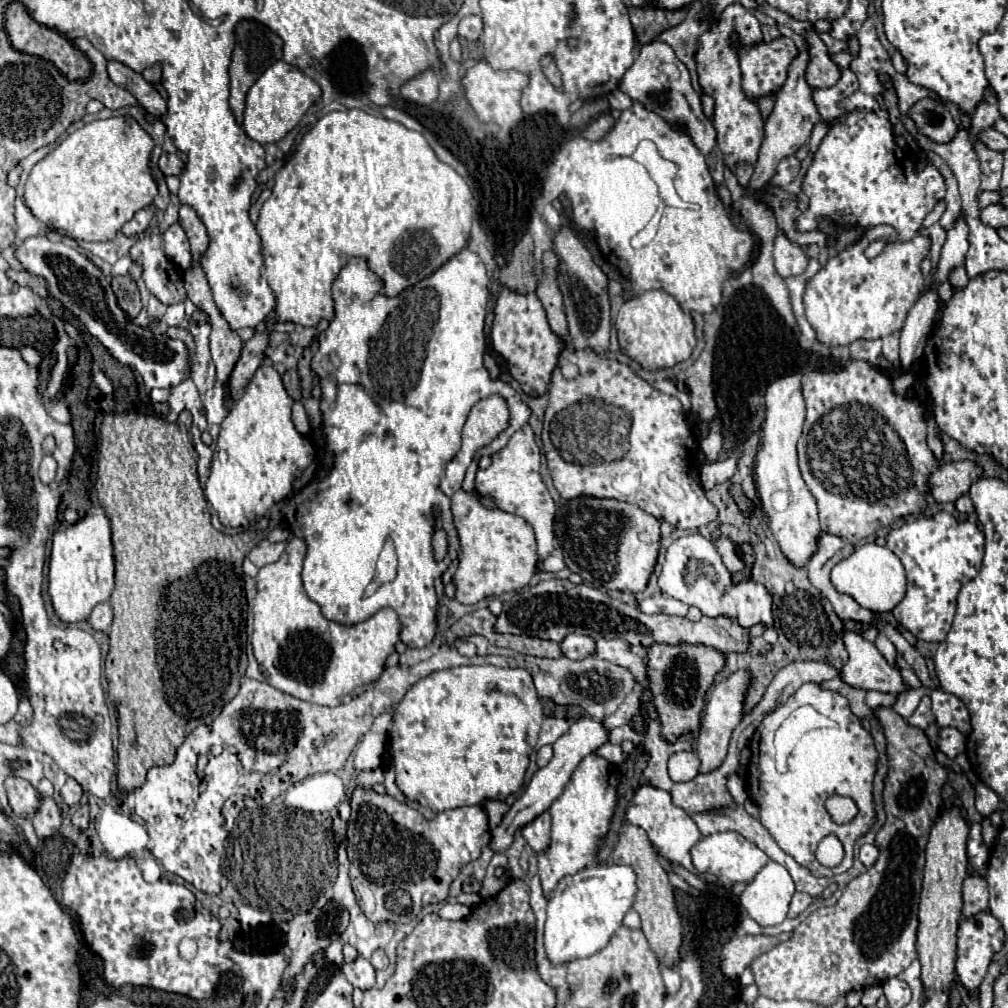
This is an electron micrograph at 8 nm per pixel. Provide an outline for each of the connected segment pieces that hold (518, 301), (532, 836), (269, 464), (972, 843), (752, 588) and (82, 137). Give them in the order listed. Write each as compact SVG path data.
M502 288L498 294L498 302L494 308L494 326L492 326L492 346L498 354L502 354L508 362L508 370L512 378L516 378L522 390L530 396L542 396L548 390L550 374L556 366L558 354L562 350L562 342L552 334L544 306L536 298L536 294L518 296L508 288Z
M542 812L540 816L536 816L530 824L526 824L522 828L522 836L526 838L526 842L536 850L544 850L546 844L550 842L550 814Z
M262 364L224 418L212 458L212 474L204 488L206 500L224 526L254 528L276 502L286 498L292 482L312 462L314 446L294 428L292 404L282 376L272 364Z
M970 824L966 851L969 864L976 870L974 872L985 876L990 852L982 840L982 826L980 824Z
M700 532L672 542L666 552L666 562L658 584L664 596L672 596L688 606L696 606L704 616L732 616L732 620L736 620L742 628L752 628L756 624L762 624L764 628L774 626L772 596L766 586L754 580L742 580L734 584L732 574L728 568L724 568L720 554L716 552L714 542Z
M132 116L84 124L32 168L24 192L26 204L40 222L76 240L112 240L134 212L150 206L158 194L148 166L152 148L152 136Z

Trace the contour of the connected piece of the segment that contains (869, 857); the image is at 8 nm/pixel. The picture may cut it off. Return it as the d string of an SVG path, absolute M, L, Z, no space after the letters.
M864 844L864 846L860 848L860 862L862 862L866 868L870 868L870 866L876 862L876 858L878 858L878 848L876 848L874 844Z

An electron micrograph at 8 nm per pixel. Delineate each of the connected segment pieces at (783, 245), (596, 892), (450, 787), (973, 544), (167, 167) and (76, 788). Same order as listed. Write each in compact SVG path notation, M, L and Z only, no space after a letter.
M778 232L776 248L774 248L774 262L776 262L778 274L782 278L788 278L788 276L798 276L806 270L808 256L804 254L802 246L792 244L792 240L784 236L784 232Z
M596 862L572 876L564 876L548 900L544 928L546 954L554 964L586 958L602 950L620 928L636 896L636 872L630 866Z
M456 666L432 672L418 680L400 700L392 716L392 748L396 758L396 784L406 798L442 812L458 806L482 804L484 798L506 800L522 788L530 754L536 748L544 720L542 700L526 668Z
M938 512L932 518L918 518L892 530L886 542L886 546L900 558L908 580L904 600L892 610L894 618L918 640L944 640L954 620L956 596L960 588L980 570L984 556L984 534L976 524L958 522L948 512Z
M162 154L160 156L160 170L166 174L166 176L170 176L170 174L174 174L174 176L180 176L182 174L182 168L184 168L184 162L176 156L176 154Z
M68 778L66 784L64 784L62 790L60 790L60 796L62 796L62 800L64 800L68 806L80 804L82 794L84 794L84 788L82 788L76 780L72 780L72 778Z

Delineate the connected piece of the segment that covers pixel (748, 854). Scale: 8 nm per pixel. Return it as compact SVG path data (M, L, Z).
M722 832L722 834L712 834L702 838L692 848L691 856L700 872L712 872L714 876L720 878L724 886L732 886L736 882L752 882L754 876L768 862L768 856L754 844L746 842L744 836L740 836L738 832Z

